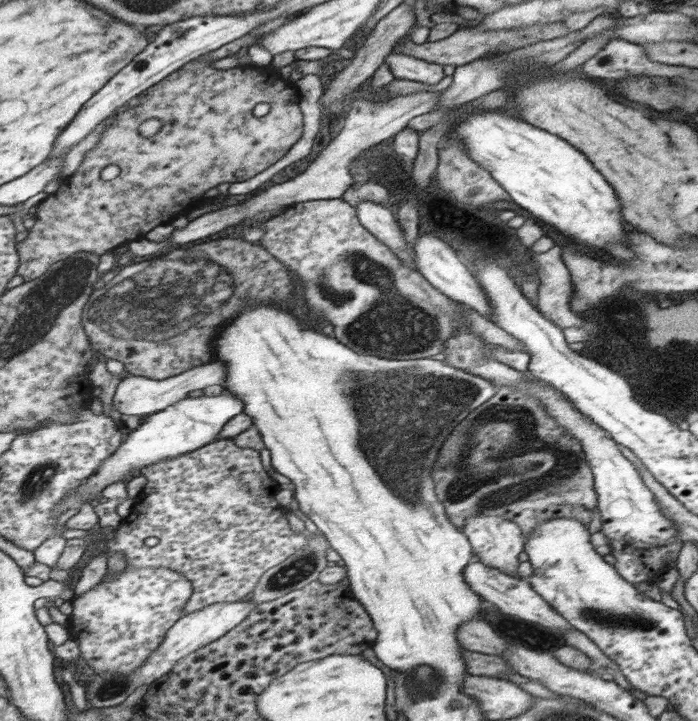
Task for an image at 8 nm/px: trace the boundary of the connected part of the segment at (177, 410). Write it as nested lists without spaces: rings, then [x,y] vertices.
[[[224,389],[218,396],[198,395],[196,398],[186,396],[160,412],[143,417],[136,429],[125,431],[124,439],[118,449],[98,465],[98,470],[88,477],[88,481],[84,481],[76,489],[70,489],[56,503],[56,507],[52,509],[52,518],[58,518],[68,510],[77,510],[84,503],[90,503],[94,498],[101,497],[100,494],[106,486],[124,480],[134,470],[176,459],[211,444],[211,441],[218,439],[224,425],[243,410],[244,401],[238,395]]]

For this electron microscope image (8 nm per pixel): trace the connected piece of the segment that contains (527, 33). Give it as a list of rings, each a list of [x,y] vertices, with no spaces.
[[[556,21],[554,23],[544,23],[542,25],[524,25],[520,29],[490,29],[488,27],[459,27],[450,36],[435,41],[419,45],[412,42],[408,38],[400,38],[394,47],[400,47],[402,54],[410,55],[420,60],[431,63],[446,65],[453,64],[456,67],[472,62],[476,59],[482,59],[490,50],[496,46],[508,46],[508,48],[519,49],[536,42],[552,40],[566,36],[568,28],[564,21]]]

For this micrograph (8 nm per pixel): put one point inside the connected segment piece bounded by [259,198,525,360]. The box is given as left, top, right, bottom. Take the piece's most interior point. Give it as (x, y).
(378, 306)

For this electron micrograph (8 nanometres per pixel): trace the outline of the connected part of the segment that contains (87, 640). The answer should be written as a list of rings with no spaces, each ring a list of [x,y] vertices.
[[[125,567],[118,574],[114,574],[114,577],[104,576],[100,584],[71,600],[73,613],[68,623],[69,636],[78,642],[80,657],[86,660],[88,666],[94,668],[94,672],[128,677],[148,660],[148,656],[162,644],[167,630],[184,616],[184,606],[192,594],[192,583],[176,569]]]

